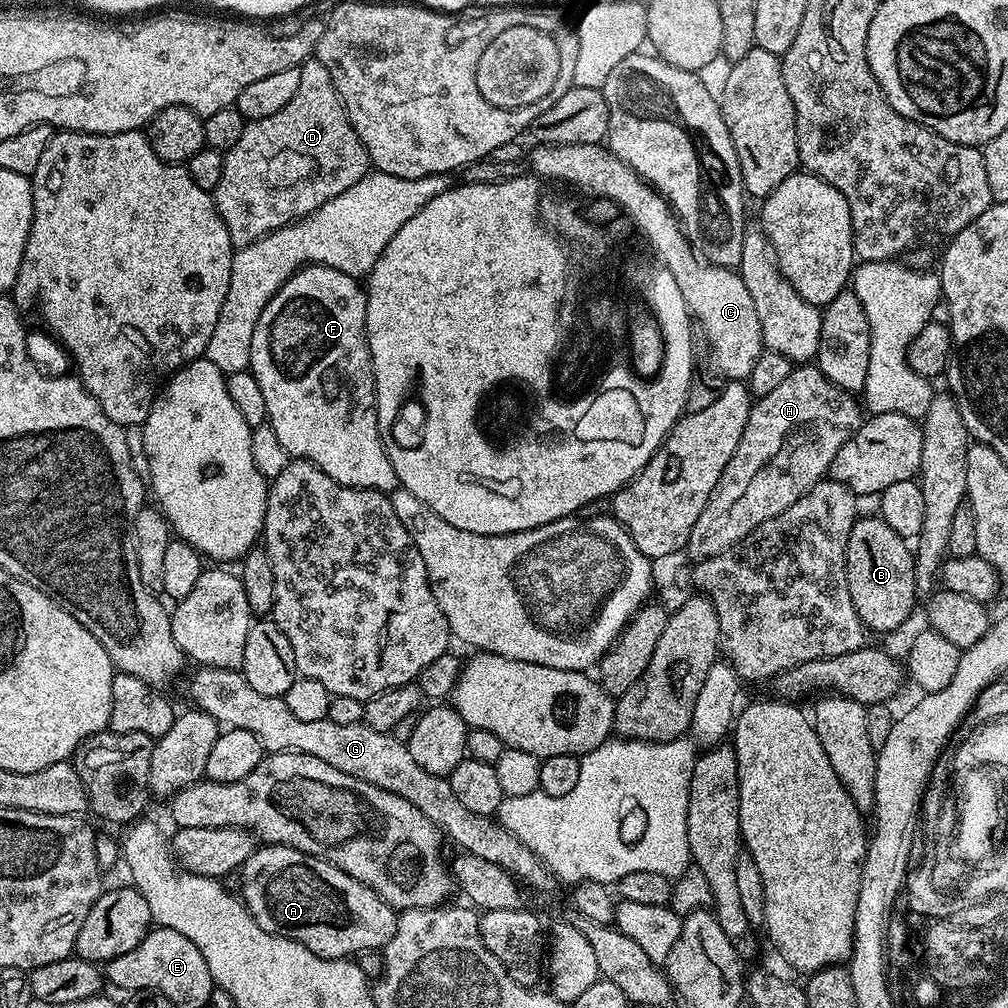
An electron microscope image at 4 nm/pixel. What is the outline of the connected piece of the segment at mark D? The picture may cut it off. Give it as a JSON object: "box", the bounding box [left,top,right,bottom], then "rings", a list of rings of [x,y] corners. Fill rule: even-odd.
{"box":[214,58,370,249],"rings":[[[309,58],[299,65],[299,69],[302,78],[294,98],[290,98],[290,102],[286,102],[286,106],[275,114],[247,121],[242,138],[238,138],[238,143],[224,153],[222,182],[218,182],[214,199],[218,214],[230,234],[233,249],[245,248],[274,230],[309,216],[330,202],[330,198],[338,198],[342,190],[350,190],[354,182],[367,176],[370,171],[368,152],[350,122],[338,90],[334,90],[334,82],[330,82],[326,66],[322,66],[318,59]]]}

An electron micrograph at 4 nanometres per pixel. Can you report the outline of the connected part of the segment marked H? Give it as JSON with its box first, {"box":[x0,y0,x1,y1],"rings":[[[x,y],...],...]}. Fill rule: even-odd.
{"box":[686,367,862,562],"rings":[[[793,367],[792,373],[775,390],[770,390],[770,394],[753,403],[738,450],[734,450],[730,462],[726,462],[726,470],[722,470],[722,478],[718,478],[718,486],[706,502],[706,510],[698,514],[698,522],[694,522],[694,530],[690,530],[686,556],[692,562],[714,558],[714,554],[722,554],[722,550],[734,546],[762,522],[774,518],[777,512],[798,502],[798,498],[809,492],[821,480],[822,474],[827,473],[834,462],[834,454],[838,454],[838,450],[842,450],[844,443],[860,428],[860,408],[862,412],[861,401],[853,393],[827,380],[819,368]]]}

